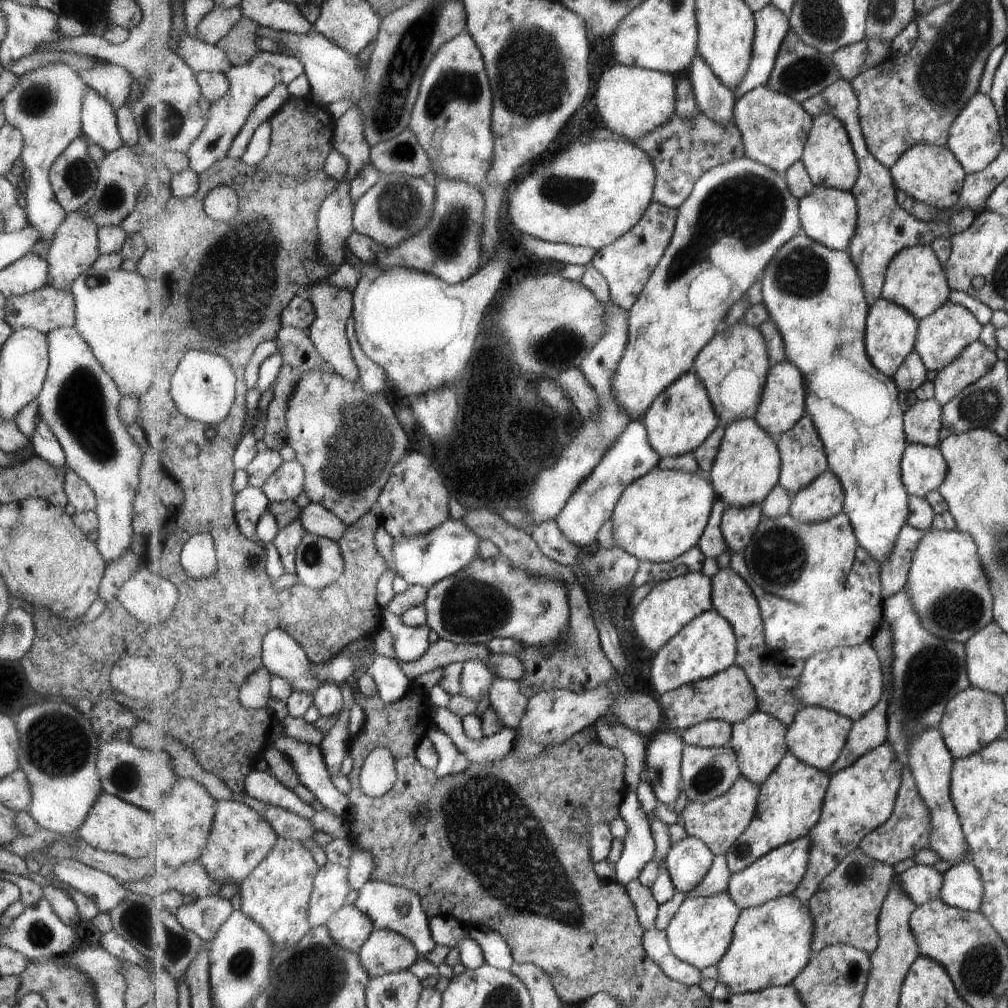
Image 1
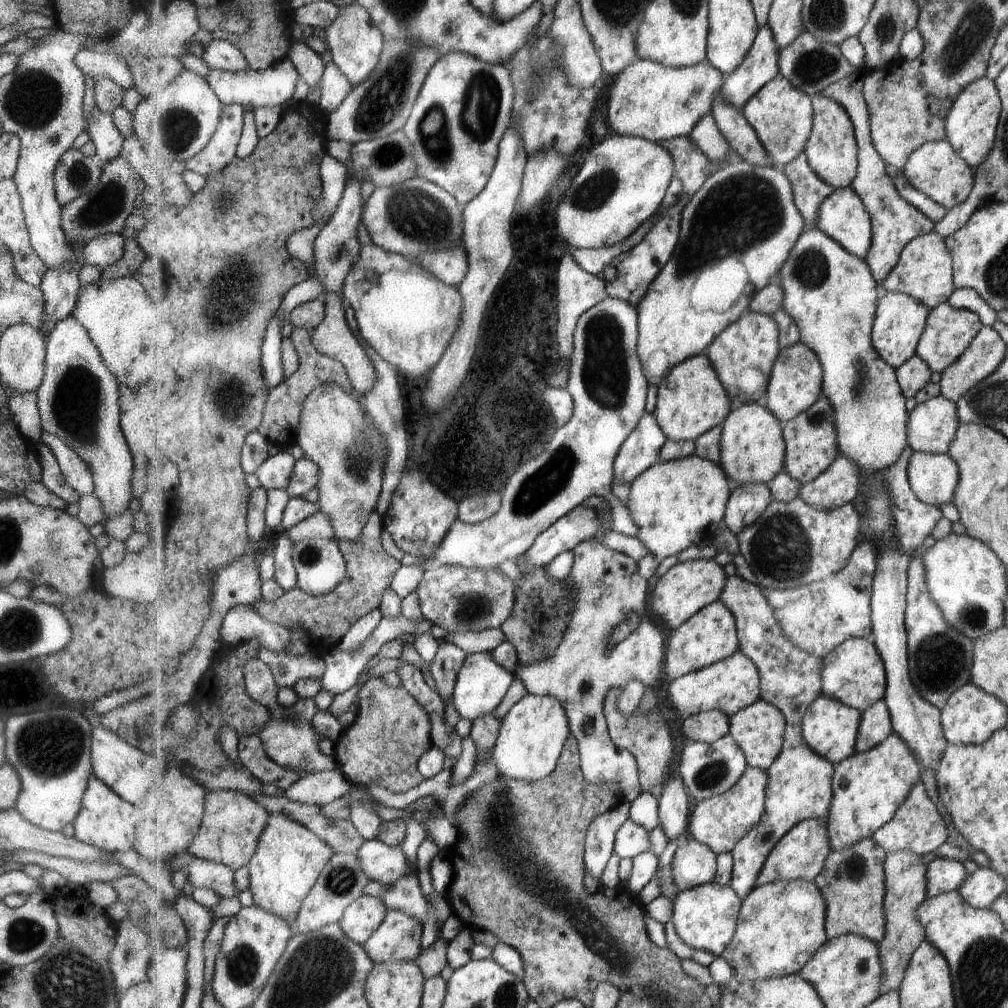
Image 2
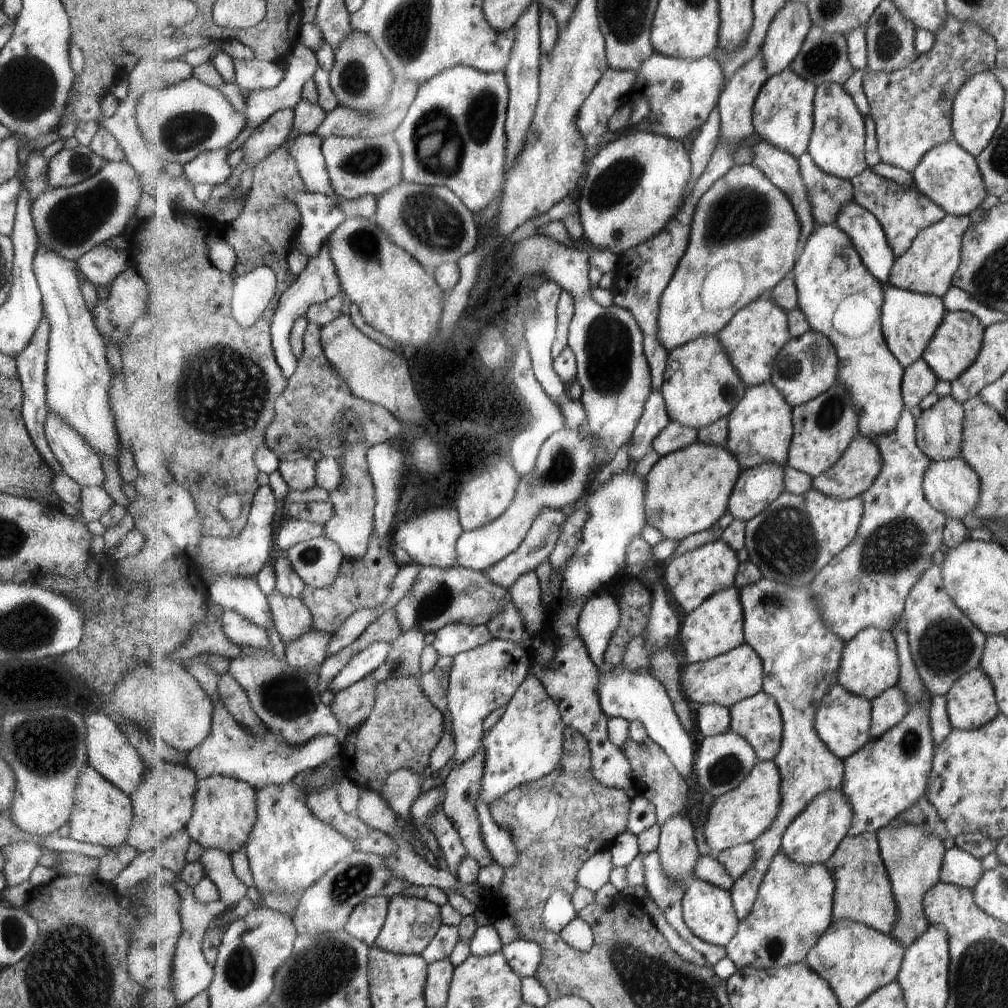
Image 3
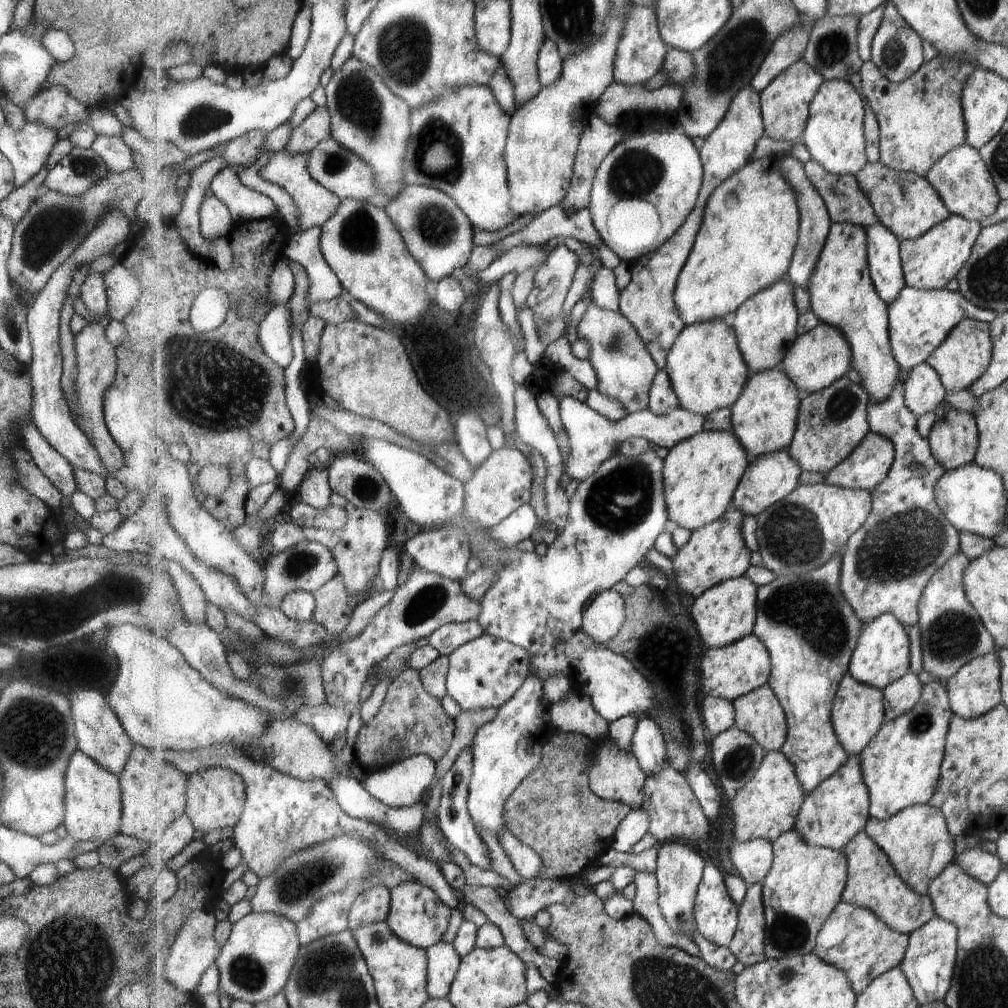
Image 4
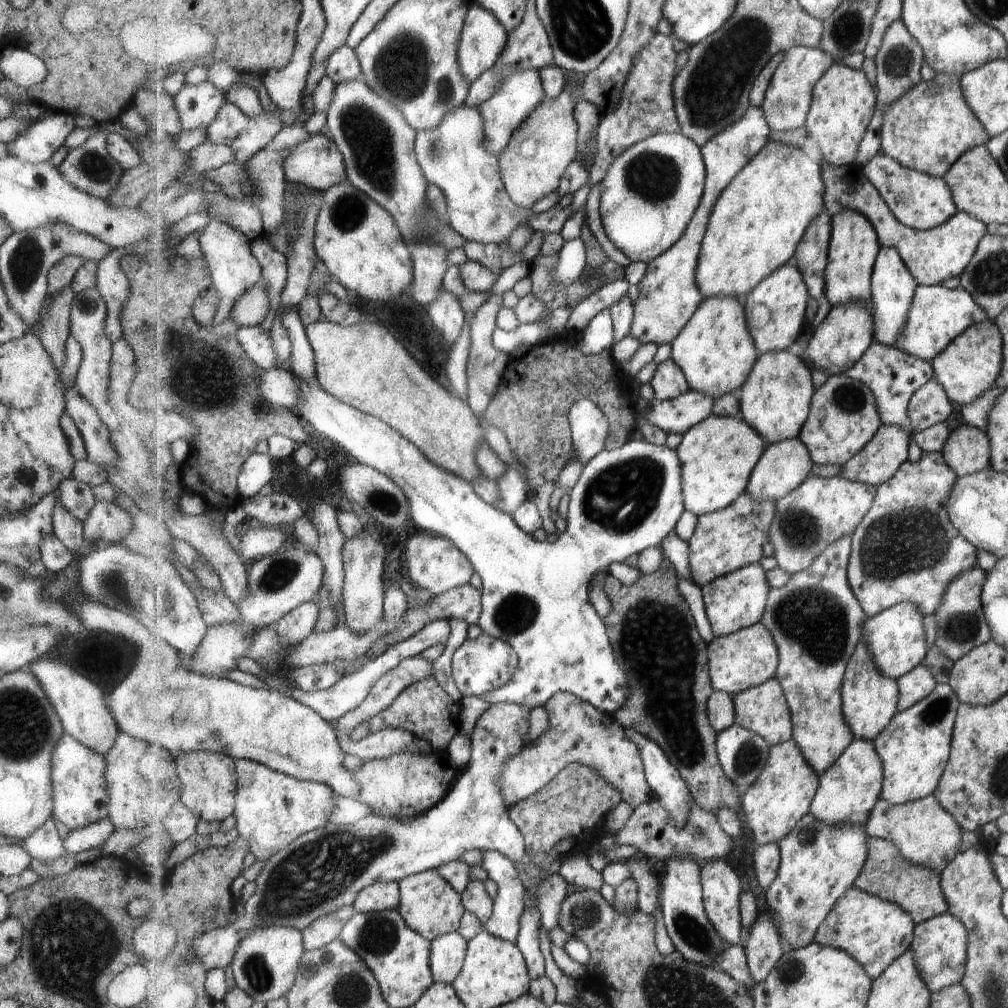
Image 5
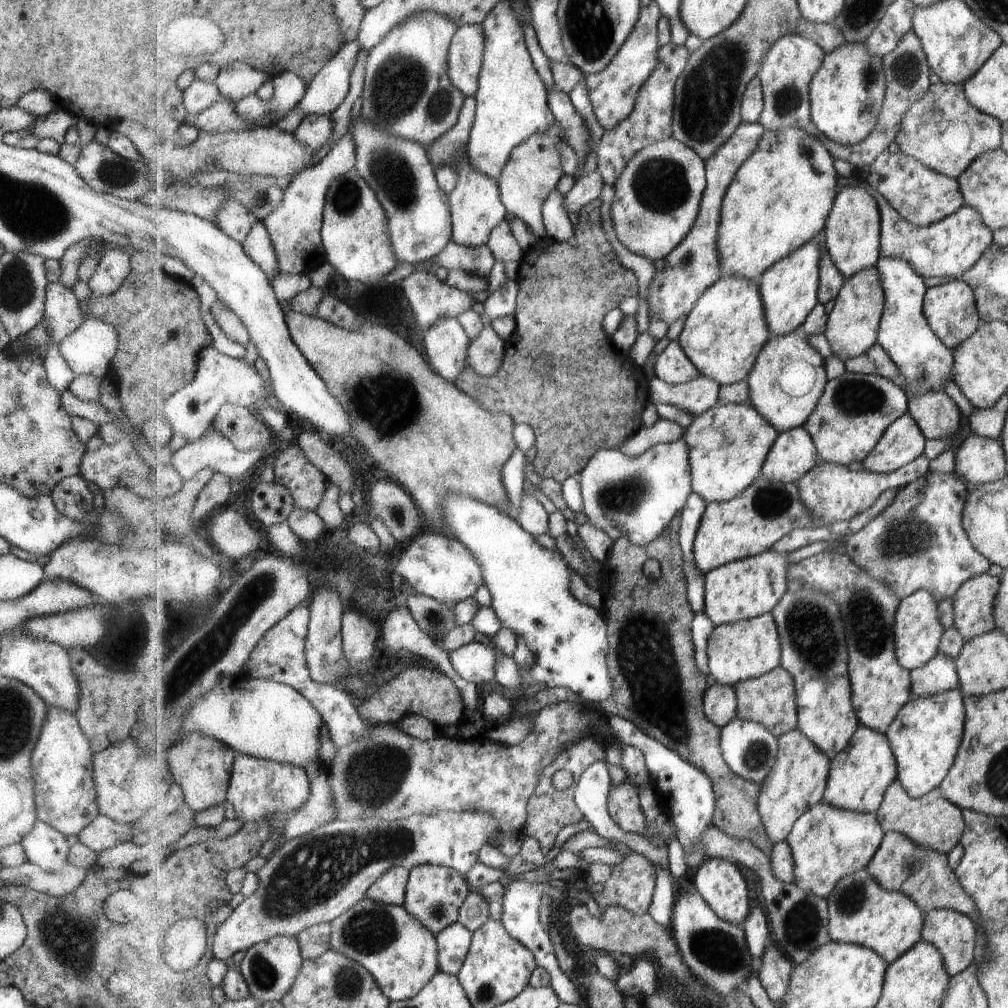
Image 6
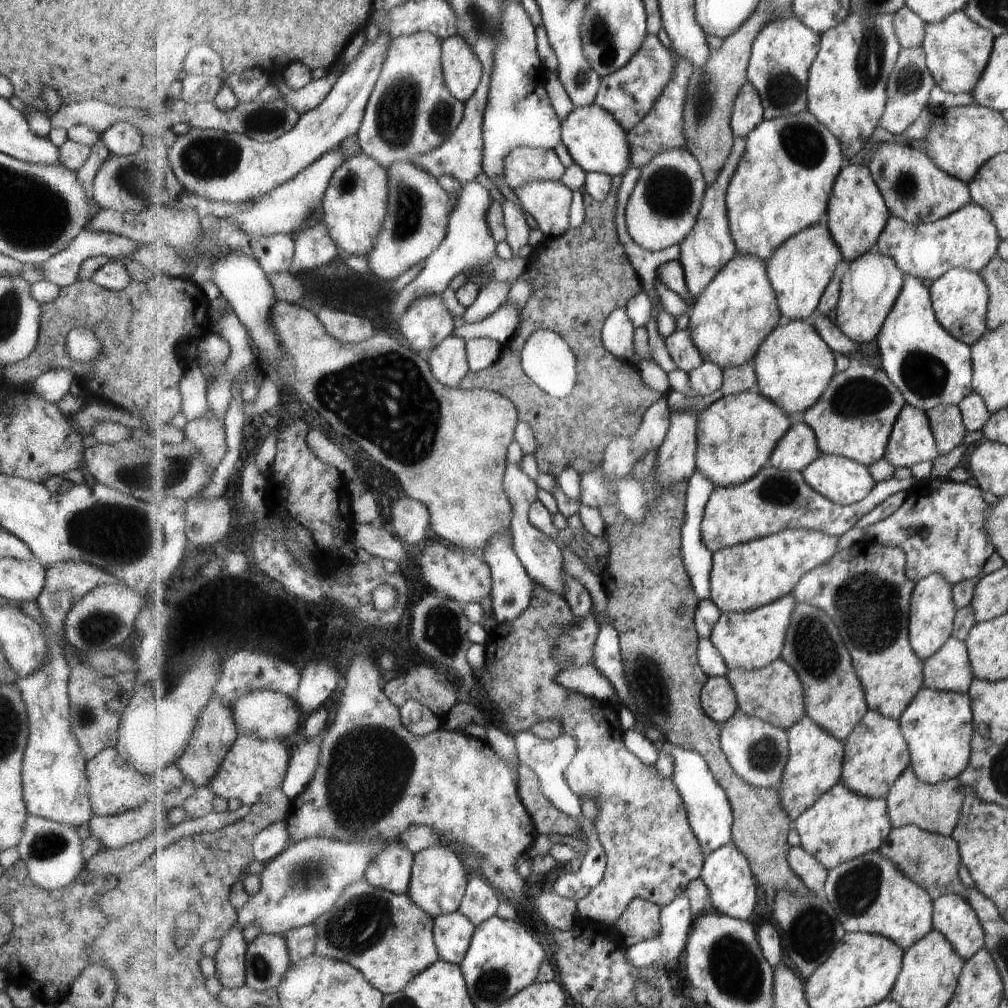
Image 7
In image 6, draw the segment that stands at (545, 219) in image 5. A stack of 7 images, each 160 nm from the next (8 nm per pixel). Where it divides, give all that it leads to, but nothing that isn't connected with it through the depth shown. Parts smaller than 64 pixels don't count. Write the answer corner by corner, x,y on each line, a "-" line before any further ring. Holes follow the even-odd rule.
461,153
456,163
447,163
446,166
435,166
435,168
439,167
451,167
458,174
457,186
449,194
452,210
453,241
458,245
468,247
480,247
487,244
491,234
505,220
503,217
508,212
507,207
503,204
502,198
500,197
498,182
492,176
477,170
470,161
468,153
-
598,168
587,176
581,177
576,182
573,190
564,196
566,211
569,214
578,213
586,204
601,196
604,184
605,182

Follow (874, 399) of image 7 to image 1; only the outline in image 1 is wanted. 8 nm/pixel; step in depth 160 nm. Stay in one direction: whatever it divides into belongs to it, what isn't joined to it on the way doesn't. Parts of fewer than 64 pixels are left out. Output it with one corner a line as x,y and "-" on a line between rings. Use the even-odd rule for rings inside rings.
806,415
789,432
778,436
778,449
782,458
782,472
780,474
780,485
787,489
792,496
806,489
814,480
823,473
830,470
829,458
823,442
813,426
813,420

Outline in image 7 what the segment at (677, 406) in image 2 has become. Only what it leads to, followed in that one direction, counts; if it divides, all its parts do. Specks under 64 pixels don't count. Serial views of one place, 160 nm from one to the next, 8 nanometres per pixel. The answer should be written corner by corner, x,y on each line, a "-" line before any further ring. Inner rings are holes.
737,255
715,280
694,300
689,312
690,326
688,330
695,346
701,351
703,358
714,363
723,370
740,367
753,362
763,341
784,322
782,312
767,274
765,261
757,255
-
767,308
769,318
763,330
755,330
751,326
751,312
759,312

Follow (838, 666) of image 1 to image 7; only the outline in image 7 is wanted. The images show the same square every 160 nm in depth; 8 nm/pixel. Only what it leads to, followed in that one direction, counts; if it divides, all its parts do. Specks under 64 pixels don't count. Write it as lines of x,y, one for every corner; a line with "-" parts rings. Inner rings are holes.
932,574
915,585
910,604
910,645
924,661
937,654
949,638
951,620
955,616
949,596
951,590
942,574

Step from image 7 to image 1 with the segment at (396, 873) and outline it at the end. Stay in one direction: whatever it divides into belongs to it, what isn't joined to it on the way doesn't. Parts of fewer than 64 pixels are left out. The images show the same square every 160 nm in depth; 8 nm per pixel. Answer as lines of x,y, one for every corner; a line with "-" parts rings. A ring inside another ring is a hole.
355,904
340,908
326,927
339,946
357,954
376,929
372,918

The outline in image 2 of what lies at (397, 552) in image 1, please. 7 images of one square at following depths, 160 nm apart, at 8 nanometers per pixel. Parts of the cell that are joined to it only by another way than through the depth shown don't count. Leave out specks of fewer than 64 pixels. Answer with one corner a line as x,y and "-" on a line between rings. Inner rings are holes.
605,297
605,300
602,300
593,308
590,308
587,312
584,312
578,320
578,325
574,332
574,353
572,354
570,377
568,385
566,386
569,394
571,394
574,398
574,415
571,417
571,420
563,426
563,428
559,427
557,434
555,434
555,438
553,438
553,442
549,444
549,448
547,448
547,450
545,450
539,458
531,460
531,462
529,462
529,464
526,463
521,470
517,470
517,472
515,472
515,476
511,478
511,482
508,482
504,489
504,493
502,495
502,507
494,517
477,524
471,524
458,518
458,520
455,521
453,526
450,528
450,532
444,538
441,546
438,549
435,549
434,553
430,557
415,556
414,554
404,553
402,559
400,560
402,564
423,567
425,571
428,571
434,569
435,567
447,565
455,565
468,569
488,569
499,566
499,564
501,564
501,562
505,562
505,560
515,561
518,556
525,555
528,550
536,544
536,540
539,538
540,534
543,534
543,532
545,532
550,526
553,526
553,524
555,524
558,520
561,520
561,518
563,518
566,514
569,514
572,510
575,510
575,508
583,504
589,496
602,496
610,503
610,506
615,514
614,532
623,533
627,536
627,538
636,538
637,533
639,532
638,524
635,524
626,504
621,502
621,500
613,494
611,486
613,486
614,482
615,459
618,457
621,448
623,448
624,442
631,436
631,433
634,432
642,418
647,414
646,404
648,403
650,384
647,380
645,371
643,370
641,359
638,357
639,335
638,310
630,302
618,298

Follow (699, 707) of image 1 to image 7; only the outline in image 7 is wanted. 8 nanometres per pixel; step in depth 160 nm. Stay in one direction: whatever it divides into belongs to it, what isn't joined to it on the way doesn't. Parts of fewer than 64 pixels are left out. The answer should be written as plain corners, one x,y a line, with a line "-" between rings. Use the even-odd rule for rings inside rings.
791,593
777,602
752,611
722,614
712,630
710,639
725,659
729,670
759,670
781,659
797,604
798,600

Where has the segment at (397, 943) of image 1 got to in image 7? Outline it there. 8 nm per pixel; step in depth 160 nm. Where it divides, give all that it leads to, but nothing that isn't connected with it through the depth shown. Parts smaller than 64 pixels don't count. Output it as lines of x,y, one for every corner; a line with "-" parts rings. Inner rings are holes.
445,844
432,846
427,850
418,852
414,857
409,892
414,903
426,910
427,914
430,914
435,920
439,918
439,915
459,911
470,881
469,870
465,868
463,861

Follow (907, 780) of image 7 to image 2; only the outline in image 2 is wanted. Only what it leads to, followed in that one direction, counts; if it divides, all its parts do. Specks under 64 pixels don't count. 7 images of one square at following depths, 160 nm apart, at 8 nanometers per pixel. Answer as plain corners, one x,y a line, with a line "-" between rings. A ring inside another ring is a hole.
909,851
887,854
886,858
886,936
878,944
885,968
881,994
899,991
910,968
915,951
926,941
926,928
918,917
918,908
927,900
927,871
921,856

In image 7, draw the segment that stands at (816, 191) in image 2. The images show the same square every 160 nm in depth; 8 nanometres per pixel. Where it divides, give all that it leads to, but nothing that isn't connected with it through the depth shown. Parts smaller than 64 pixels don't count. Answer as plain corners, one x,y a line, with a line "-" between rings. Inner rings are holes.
970,203
937,222
922,225
908,223
891,215
886,229
879,237
878,245
884,255
894,259
905,275
912,274
921,280
930,278
936,281
951,269
965,269
978,273
997,256
999,241
997,228
990,214
983,207

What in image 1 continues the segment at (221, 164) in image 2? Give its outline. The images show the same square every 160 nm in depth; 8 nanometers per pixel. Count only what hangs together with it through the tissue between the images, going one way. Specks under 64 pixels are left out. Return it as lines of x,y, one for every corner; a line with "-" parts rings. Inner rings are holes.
261,51
244,65
232,66
226,74
230,82
229,92
226,92
220,101
212,103
209,120
189,149
187,155
190,158
190,168
200,175
203,171
209,170
215,161
227,158
233,141
237,138
238,132
241,132
255,105
278,84
289,86
303,73
304,66
300,60
279,52

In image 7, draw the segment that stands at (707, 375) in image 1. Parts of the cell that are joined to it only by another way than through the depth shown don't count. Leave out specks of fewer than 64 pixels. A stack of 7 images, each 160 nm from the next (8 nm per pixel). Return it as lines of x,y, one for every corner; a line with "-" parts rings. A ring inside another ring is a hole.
827,220
815,227
802,230
783,243
766,263
767,274
774,286
775,294
784,321
811,320
812,314
818,309
823,293
833,278
835,266
844,260
838,244
831,236

